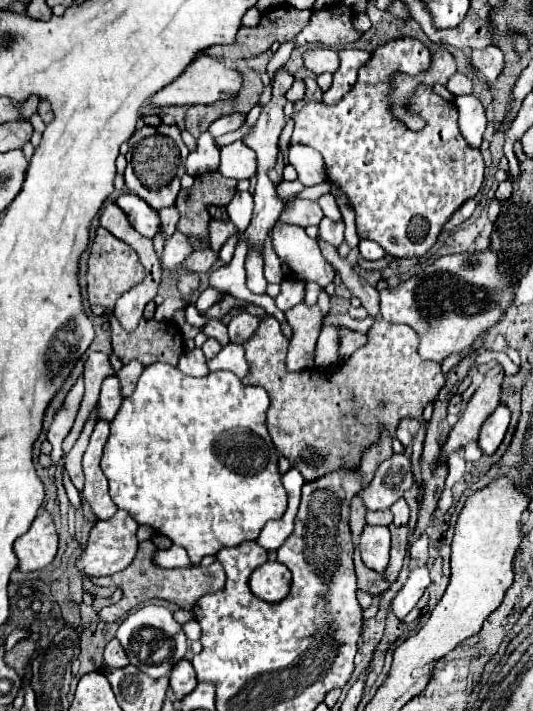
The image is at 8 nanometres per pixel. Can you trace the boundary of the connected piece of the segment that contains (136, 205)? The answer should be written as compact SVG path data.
M132 193L122 195L118 199L118 207L128 215L130 223L140 235L154 239L162 231L158 211L150 209L150 205L146 205L146 201L142 201L138 195L132 195Z

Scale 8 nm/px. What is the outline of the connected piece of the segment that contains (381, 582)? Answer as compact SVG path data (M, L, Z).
M402 525L396 529L398 533L398 549L392 547L392 557L390 563L386 567L384 573L375 573L374 570L367 568L361 563L361 555L359 548L354 551L354 566L357 577L358 589L370 593L370 595L380 595L382 591L386 591L398 577L400 569L402 569L402 561L406 555L406 543L408 543L408 525Z

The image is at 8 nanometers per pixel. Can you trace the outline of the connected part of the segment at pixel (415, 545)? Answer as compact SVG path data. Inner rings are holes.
M422 533L420 537L416 537L412 541L412 547L410 547L410 569L426 565L428 557L430 557L430 553L428 553L428 539L426 539L426 533Z

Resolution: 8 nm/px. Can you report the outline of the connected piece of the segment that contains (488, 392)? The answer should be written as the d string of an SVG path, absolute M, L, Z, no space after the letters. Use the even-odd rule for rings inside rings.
M496 365L494 369L488 371L488 375L484 377L482 385L474 393L474 397L468 401L464 413L460 415L458 423L452 427L452 431L450 431L448 439L446 439L446 449L442 449L442 453L446 453L446 459L454 451L462 449L466 443L478 439L482 423L486 421L486 417L500 403L500 385L502 385L502 379L504 379L502 365Z

